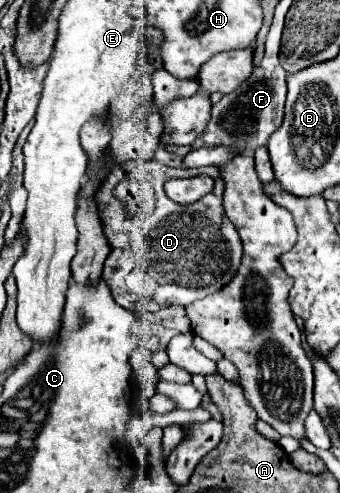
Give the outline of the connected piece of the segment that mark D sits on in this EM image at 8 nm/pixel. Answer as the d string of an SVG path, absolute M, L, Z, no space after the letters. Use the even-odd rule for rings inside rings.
M151 160L151 168L153 172L155 169L155 178L152 176L151 180L155 181L153 188L157 192L157 206L155 212L147 218L123 220L121 204L113 196L113 188L117 184L115 170L103 182L101 192L97 192L95 202L101 216L101 226L111 248L105 260L103 280L107 282L115 302L117 296L121 298L121 292L127 292L135 296L135 306L141 300L141 296L145 300L149 298L149 310L159 310L171 304L189 306L191 302L221 290L233 280L241 264L243 246L235 226L223 212L223 198L221 198L223 180L217 168L205 166L205 168L181 170L181 168L161 166L155 160ZM199 174L207 174L215 180L215 188L199 202L181 206L165 196L163 184L167 182L167 178L183 178L183 176L199 176Z

